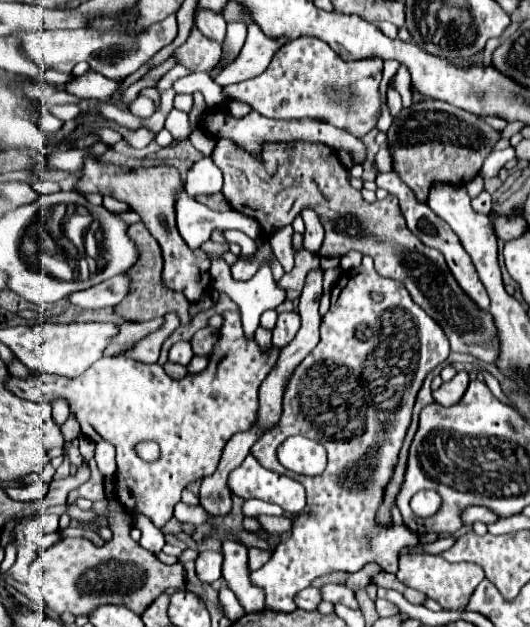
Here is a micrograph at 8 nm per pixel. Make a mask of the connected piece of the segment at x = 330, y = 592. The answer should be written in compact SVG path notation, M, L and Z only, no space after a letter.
M334 583L322 585L322 599L330 601L330 603L342 603L342 605L348 605L352 609L358 609L354 591L348 589L346 585L334 585Z

